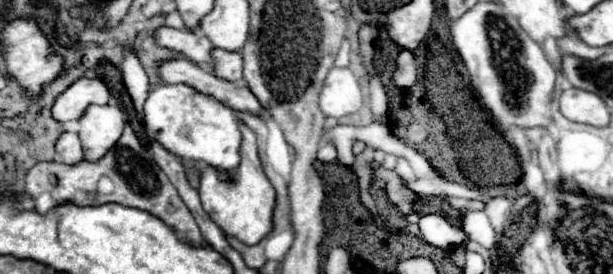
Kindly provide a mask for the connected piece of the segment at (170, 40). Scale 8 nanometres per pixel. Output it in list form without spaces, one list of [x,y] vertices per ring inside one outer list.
[[[160,26],[154,32],[154,40],[160,48],[180,52],[188,60],[192,60],[196,64],[208,64],[212,68],[212,58],[210,58],[212,44],[200,32],[188,32],[188,30]]]

